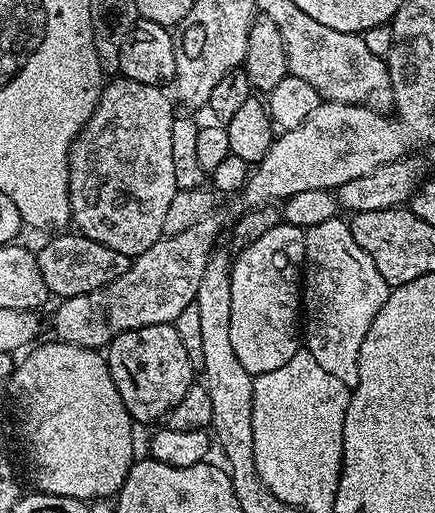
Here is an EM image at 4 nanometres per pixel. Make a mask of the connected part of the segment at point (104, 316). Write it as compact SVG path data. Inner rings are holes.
M220 213L203 217L196 225L191 225L191 229L155 241L151 249L130 262L123 277L111 281L106 287L61 299L53 315L53 331L57 334L54 336L62 343L105 349L124 331L143 329L147 325L176 324L179 313L197 298L203 269L207 269L207 261L214 247L218 246L220 239L217 238L224 227L226 230L227 219L225 223Z

